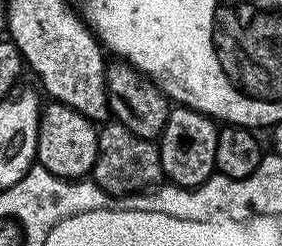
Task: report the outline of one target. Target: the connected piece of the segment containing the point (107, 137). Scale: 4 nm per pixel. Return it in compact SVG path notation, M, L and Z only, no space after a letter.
M115 120L105 121L100 126L96 139L98 152L90 178L107 194L119 196L148 192L164 178L164 169L160 163L160 148L153 139L136 136L134 132L130 132L130 128Z

